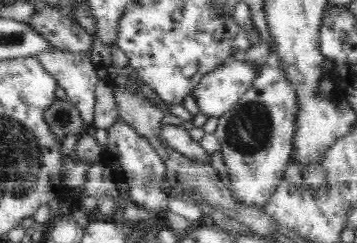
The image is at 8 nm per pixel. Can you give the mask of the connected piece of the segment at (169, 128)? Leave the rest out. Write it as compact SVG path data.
M161 124L160 134L165 144L173 148L179 154L184 154L197 162L211 164L211 156L189 133L189 126L185 124L170 125Z

